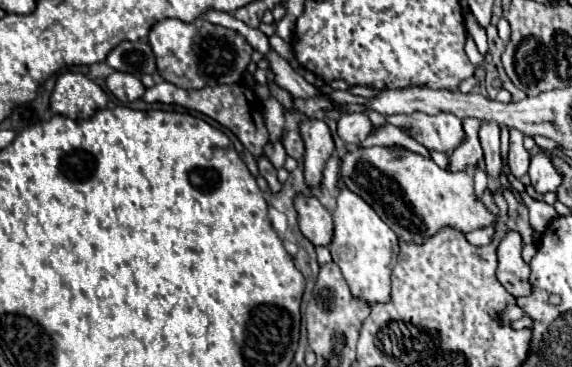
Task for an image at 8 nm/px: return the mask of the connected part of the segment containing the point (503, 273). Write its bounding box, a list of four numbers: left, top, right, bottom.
[498,231,530,297]

